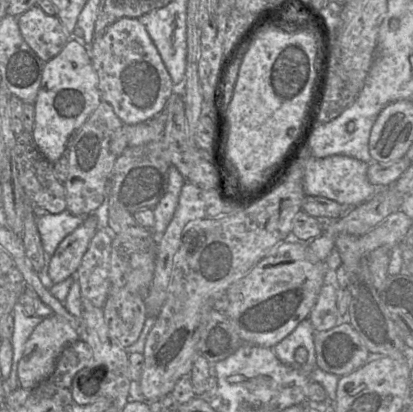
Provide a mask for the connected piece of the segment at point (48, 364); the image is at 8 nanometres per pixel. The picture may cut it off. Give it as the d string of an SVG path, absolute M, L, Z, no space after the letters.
M51 314L35 327L18 362L21 388L32 389L52 375L64 348L79 339L78 332L64 318Z

